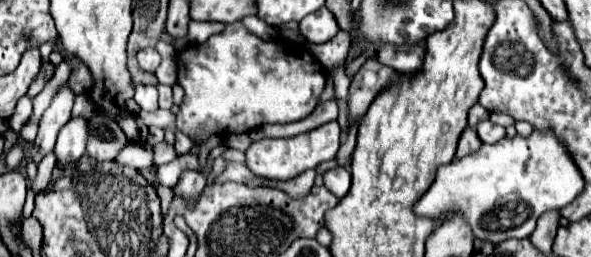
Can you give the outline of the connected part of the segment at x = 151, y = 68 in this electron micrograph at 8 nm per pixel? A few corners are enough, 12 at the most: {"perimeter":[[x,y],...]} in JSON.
{"perimeter":[[153,47],[137,53],[139,67],[155,73],[161,57]]}

